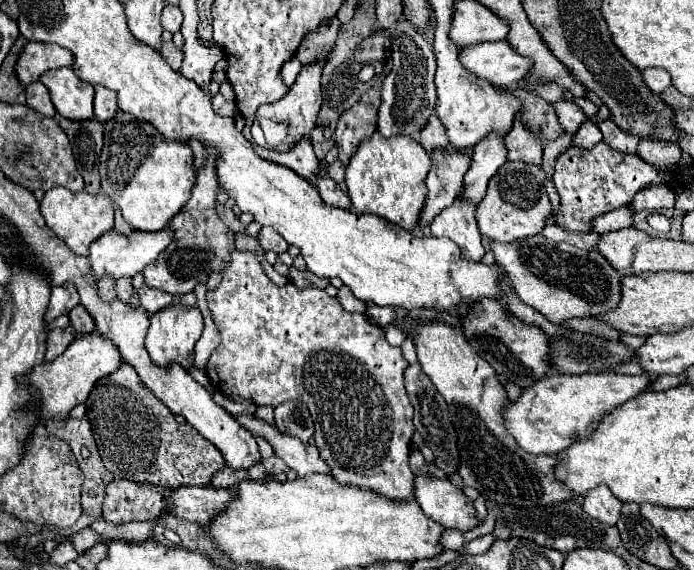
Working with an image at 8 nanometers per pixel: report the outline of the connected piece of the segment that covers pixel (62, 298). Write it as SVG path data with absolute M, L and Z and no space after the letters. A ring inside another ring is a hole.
M73 282L53 286L49 306L47 306L47 312L45 312L45 322L51 324L57 316L69 314L71 308L75 308L77 304L79 304L79 294L77 294L77 288L73 286Z

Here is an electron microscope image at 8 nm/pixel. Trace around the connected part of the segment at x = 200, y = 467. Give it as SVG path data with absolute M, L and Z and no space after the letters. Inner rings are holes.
M121 362L121 366L113 374L107 374L101 380L97 380L85 406L105 468L113 472L117 478L129 478L131 482L145 482L175 490L179 486L207 486L211 476L225 466L221 452L193 426L179 424L173 412L169 412L169 408L163 402L159 402L159 398L155 398L151 390L145 390L145 386L141 386L141 378L137 378L137 372L127 362Z

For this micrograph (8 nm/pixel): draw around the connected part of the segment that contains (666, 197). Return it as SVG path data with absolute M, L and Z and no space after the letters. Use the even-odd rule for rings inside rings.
M653 184L649 188L643 188L635 194L631 208L635 212L641 210L661 210L661 208L673 208L675 204L675 196L671 192L671 188L663 186L663 184Z

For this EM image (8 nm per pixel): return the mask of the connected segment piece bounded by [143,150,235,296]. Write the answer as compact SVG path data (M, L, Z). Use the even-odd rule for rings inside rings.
M207 150L209 158L205 166L197 174L197 184L193 186L189 202L183 210L169 222L173 230L173 242L159 254L155 262L151 262L145 270L145 286L169 292L173 296L187 294L195 288L195 284L205 282L211 272L221 272L223 264L229 260L229 254L235 250L233 232L217 218L215 212L215 194L217 194L217 176L213 174L213 150Z

